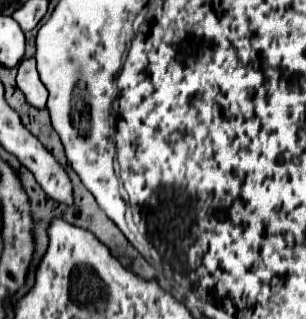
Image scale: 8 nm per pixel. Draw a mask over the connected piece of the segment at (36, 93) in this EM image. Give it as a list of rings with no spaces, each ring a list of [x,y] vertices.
[[[25,58],[17,68],[17,86],[25,94],[27,102],[35,108],[45,108],[47,102],[47,88],[39,80],[35,58]]]

